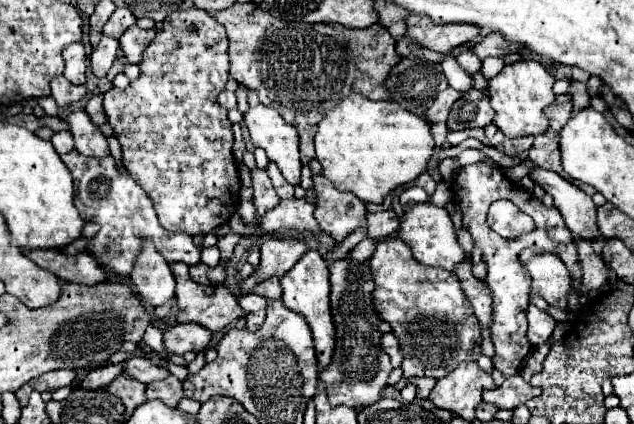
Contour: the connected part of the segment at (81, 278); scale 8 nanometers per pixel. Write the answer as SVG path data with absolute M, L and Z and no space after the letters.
M42 248L22 250L22 252L38 266L56 274L60 280L78 282L78 284L86 284L86 286L106 280L104 270L86 252L80 252L76 256L64 256L60 250L52 250L52 248L50 250L42 250Z

